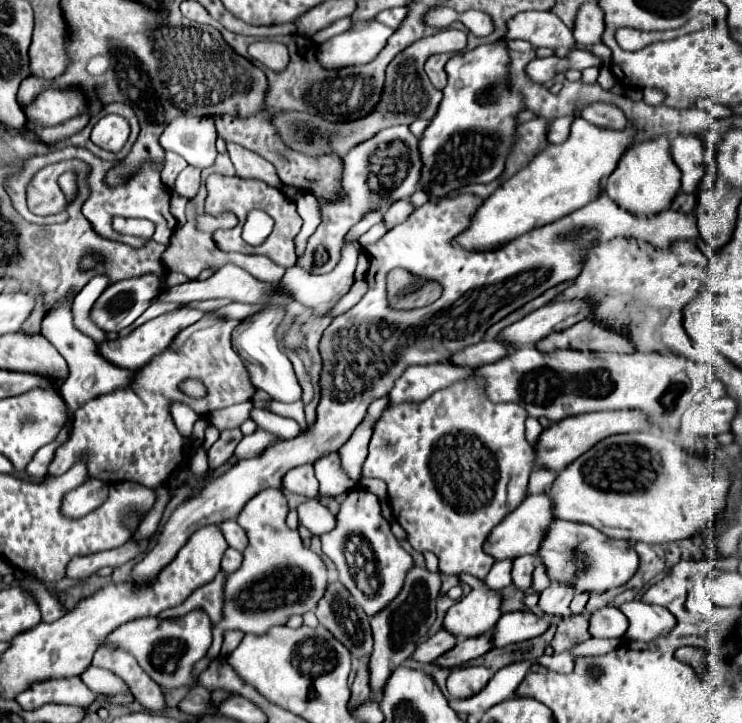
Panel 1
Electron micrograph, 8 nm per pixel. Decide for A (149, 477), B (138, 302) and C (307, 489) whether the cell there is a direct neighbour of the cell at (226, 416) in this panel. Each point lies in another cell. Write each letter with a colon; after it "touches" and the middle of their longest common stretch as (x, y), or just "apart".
A: touches (229, 406)
B: apart
C: apart

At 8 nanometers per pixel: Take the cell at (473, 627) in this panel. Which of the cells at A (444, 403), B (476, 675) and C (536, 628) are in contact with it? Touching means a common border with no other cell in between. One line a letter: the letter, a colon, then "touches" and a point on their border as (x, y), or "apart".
A: touches (471, 575)
B: apart
C: touches (494, 624)

